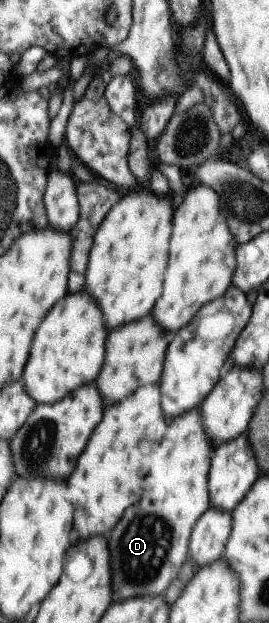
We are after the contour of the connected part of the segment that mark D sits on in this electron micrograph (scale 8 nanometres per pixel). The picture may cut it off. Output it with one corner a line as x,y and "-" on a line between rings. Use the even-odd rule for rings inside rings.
191,409
179,417
171,419
171,429
175,433
167,433
161,451
157,453
155,469
151,469
151,477
147,481
147,491
143,499
127,509
123,515
123,521
113,529
109,537
109,549
111,549
111,575
115,581
115,599
127,601
133,597
145,597
145,595
166,595
171,583
177,579
179,571
190,559
191,534
199,519
211,508
210,467
216,446
211,437
207,435
205,423
203,423
203,409

